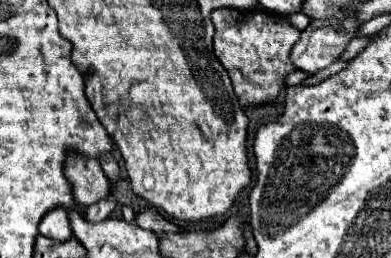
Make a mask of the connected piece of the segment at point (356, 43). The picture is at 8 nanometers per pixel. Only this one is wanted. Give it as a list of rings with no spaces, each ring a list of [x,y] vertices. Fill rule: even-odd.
[[[371,35],[357,37],[351,41],[349,44],[349,48],[351,50],[347,50],[345,54],[343,54],[343,60],[349,60],[349,58],[355,58],[355,56],[361,52],[364,48],[366,48],[371,43]]]

